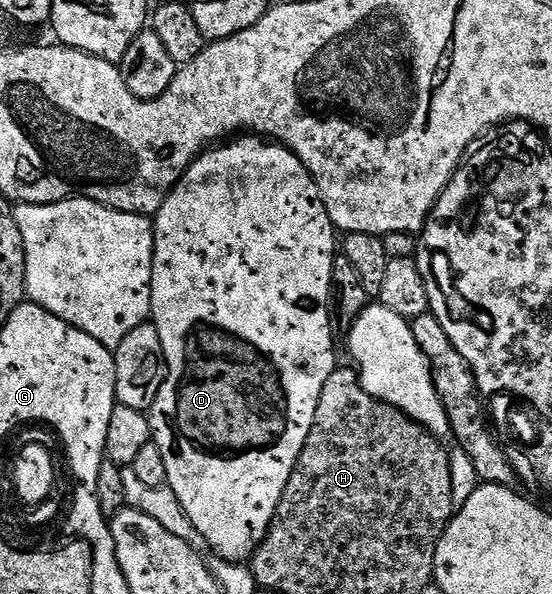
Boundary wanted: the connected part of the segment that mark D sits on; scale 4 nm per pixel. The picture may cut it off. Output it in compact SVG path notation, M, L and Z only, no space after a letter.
M255 133L241 134L197 157L173 185L162 209L156 211L152 232L154 257L150 321L158 329L158 337L162 337L162 353L168 366L166 381L148 415L152 442L158 445L166 464L166 486L172 490L174 497L178 497L197 536L205 539L212 546L213 553L221 555L224 563L244 563L251 560L268 536L278 501L282 501L290 473L294 473L298 457L306 445L306 437L310 437L318 397L322 397L322 385L326 385L330 373L338 366L336 355L332 352L334 340L328 312L332 305L332 266L338 254L338 232L332 226L318 185L306 165L298 161L289 147Z

